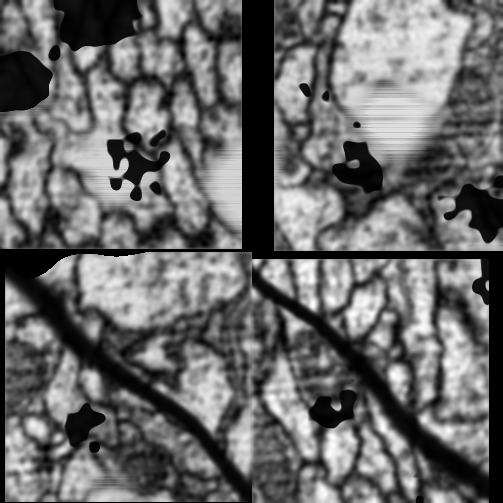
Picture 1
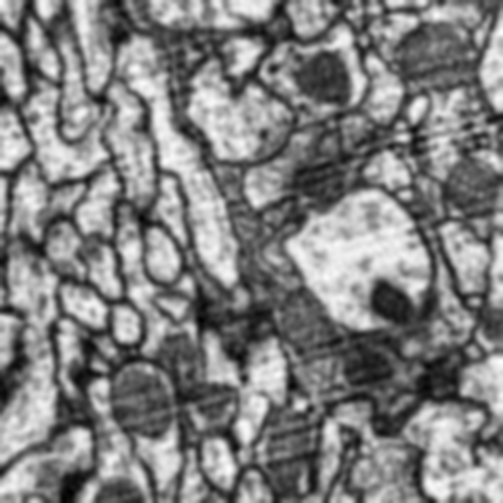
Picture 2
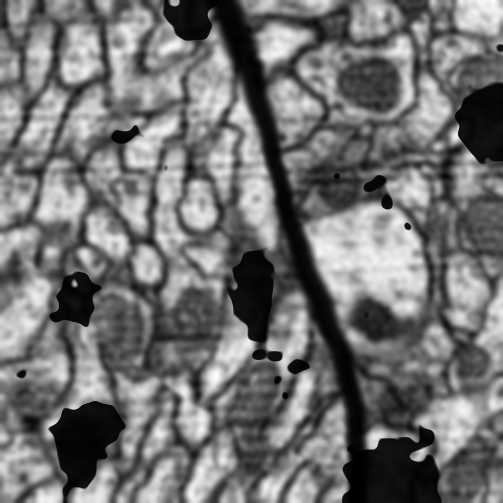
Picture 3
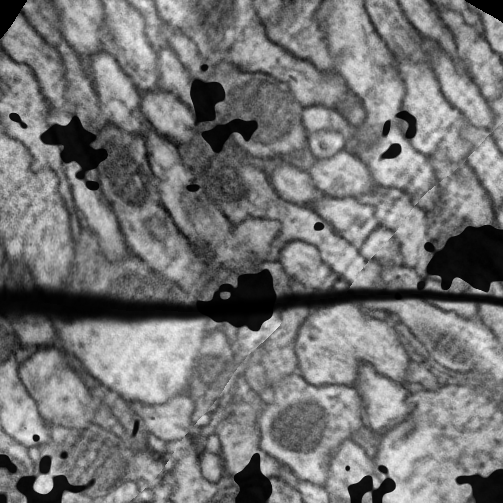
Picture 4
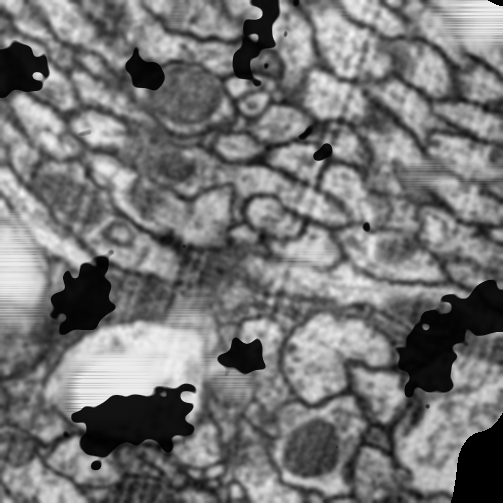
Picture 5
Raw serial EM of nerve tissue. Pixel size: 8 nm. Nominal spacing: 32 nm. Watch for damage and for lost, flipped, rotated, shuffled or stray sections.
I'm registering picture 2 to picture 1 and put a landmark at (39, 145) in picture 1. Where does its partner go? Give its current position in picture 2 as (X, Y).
(119, 141)

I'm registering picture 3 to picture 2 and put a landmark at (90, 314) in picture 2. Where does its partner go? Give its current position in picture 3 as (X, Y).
(111, 249)

